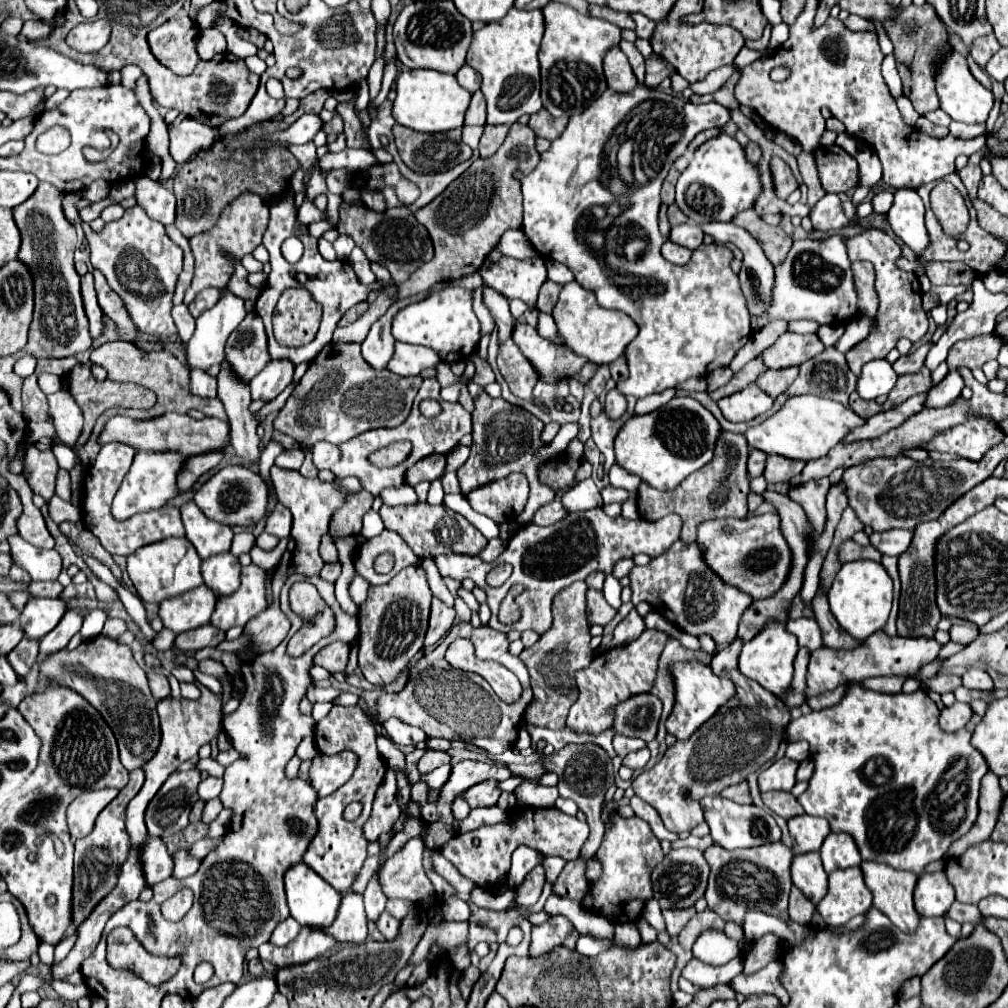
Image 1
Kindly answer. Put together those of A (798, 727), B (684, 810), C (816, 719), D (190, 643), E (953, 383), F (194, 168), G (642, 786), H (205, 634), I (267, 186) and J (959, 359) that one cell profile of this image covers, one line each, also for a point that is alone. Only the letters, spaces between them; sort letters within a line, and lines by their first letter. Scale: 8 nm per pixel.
A C
B G
D H
E
F I
J

